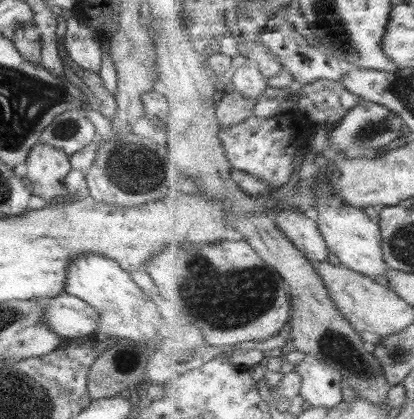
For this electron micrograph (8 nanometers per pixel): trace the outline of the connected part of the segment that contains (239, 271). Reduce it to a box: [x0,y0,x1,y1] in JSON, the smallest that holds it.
[144,239,293,347]

